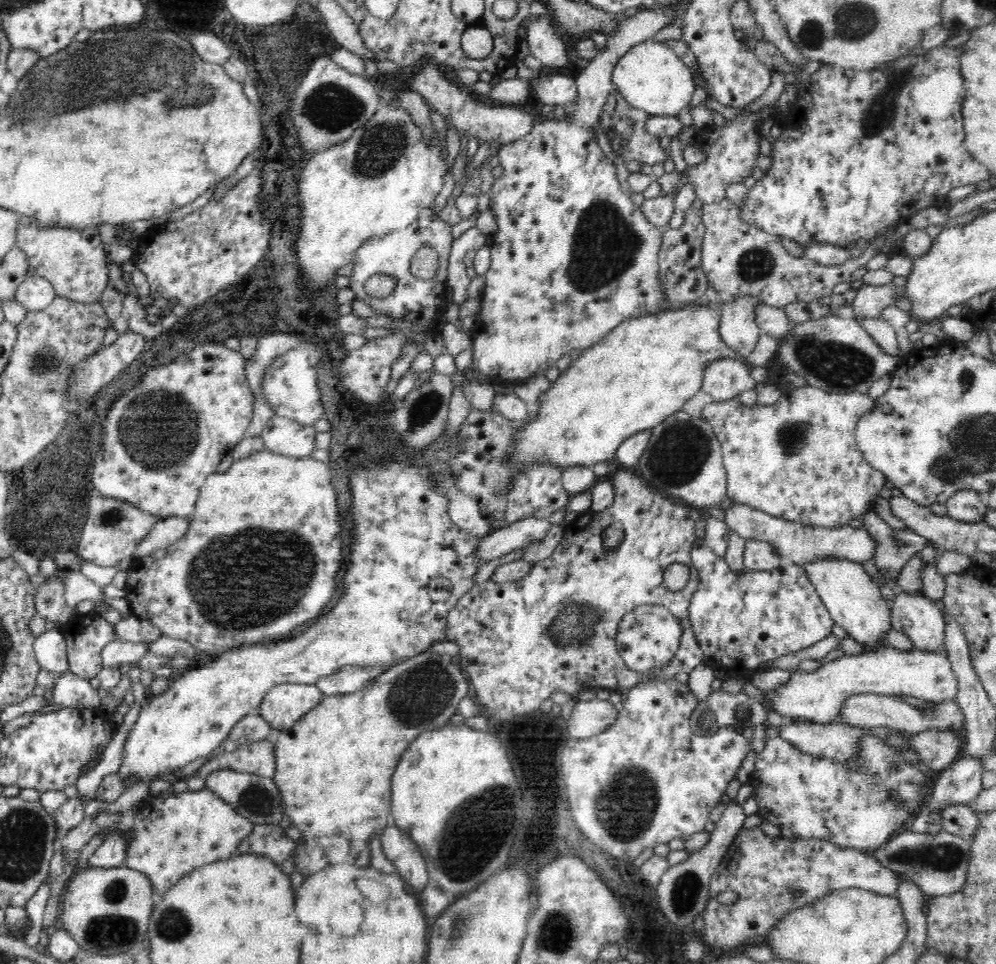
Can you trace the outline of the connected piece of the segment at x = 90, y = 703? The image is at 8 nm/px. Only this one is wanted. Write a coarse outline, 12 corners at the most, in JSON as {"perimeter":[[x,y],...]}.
{"perimeter":[[66,670],[55,680],[51,702],[98,708],[90,681]]}

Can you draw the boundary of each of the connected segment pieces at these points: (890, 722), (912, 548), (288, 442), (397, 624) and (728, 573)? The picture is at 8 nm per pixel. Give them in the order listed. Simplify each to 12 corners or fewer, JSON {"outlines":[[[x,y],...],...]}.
{"outlines":[[[868,692],[842,702],[836,721],[854,728],[928,729],[964,737],[955,700],[918,709]],[[872,509],[862,519],[877,541],[878,572],[896,584],[928,540],[888,526]],[[274,415],[260,437],[272,453],[302,459],[314,427]],[[426,458],[354,472],[344,594],[302,634],[220,653],[141,708],[150,786],[266,692],[447,640],[476,585]],[[703,539],[689,627],[744,676],[832,634],[802,567],[732,571]]]}

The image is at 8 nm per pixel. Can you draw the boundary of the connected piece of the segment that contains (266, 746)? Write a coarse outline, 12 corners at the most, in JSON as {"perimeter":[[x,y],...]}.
{"perimeter":[[254,742],[210,760],[197,775],[230,768],[272,779],[274,748]]}

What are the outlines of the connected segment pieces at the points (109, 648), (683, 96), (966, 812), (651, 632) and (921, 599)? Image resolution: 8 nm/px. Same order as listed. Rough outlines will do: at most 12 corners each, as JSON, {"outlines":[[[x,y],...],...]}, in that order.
{"outlines":[[[112,641],[102,648],[102,664],[140,667],[148,643]],[[664,43],[624,53],[615,90],[649,116],[677,116],[692,73]],[[970,804],[939,812],[943,830],[970,839],[978,819]],[[662,605],[626,612],[615,643],[634,672],[674,658],[682,624]],[[896,593],[890,626],[940,651],[945,617],[921,594]]]}

